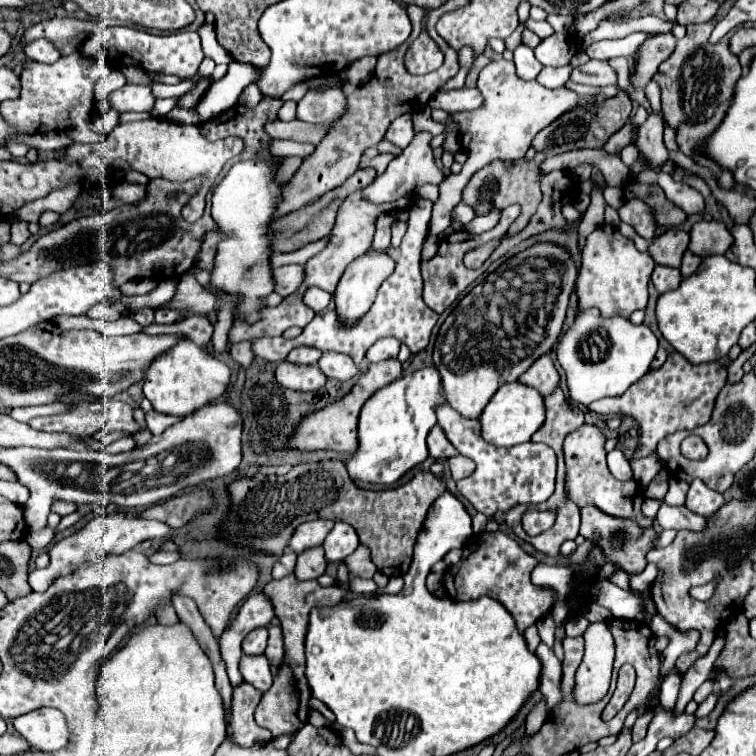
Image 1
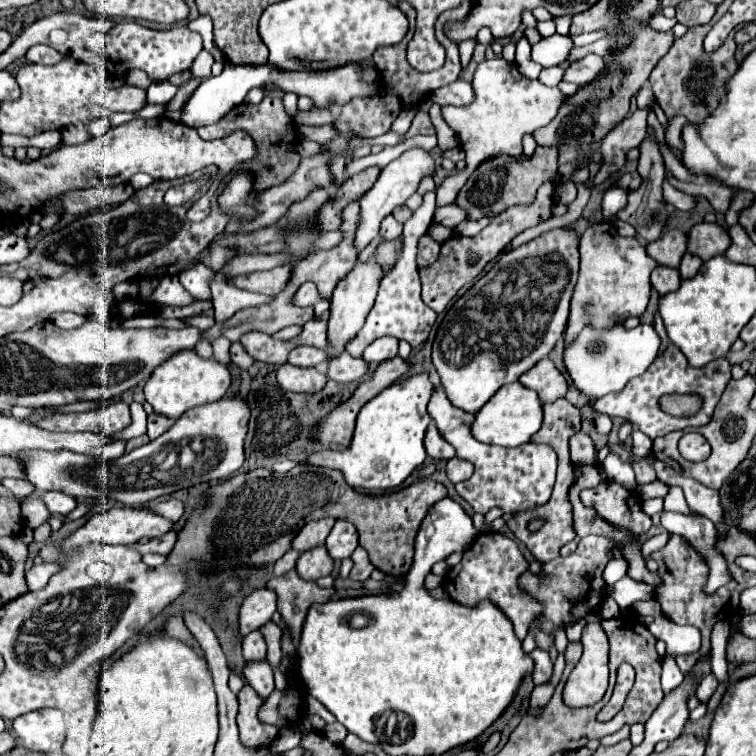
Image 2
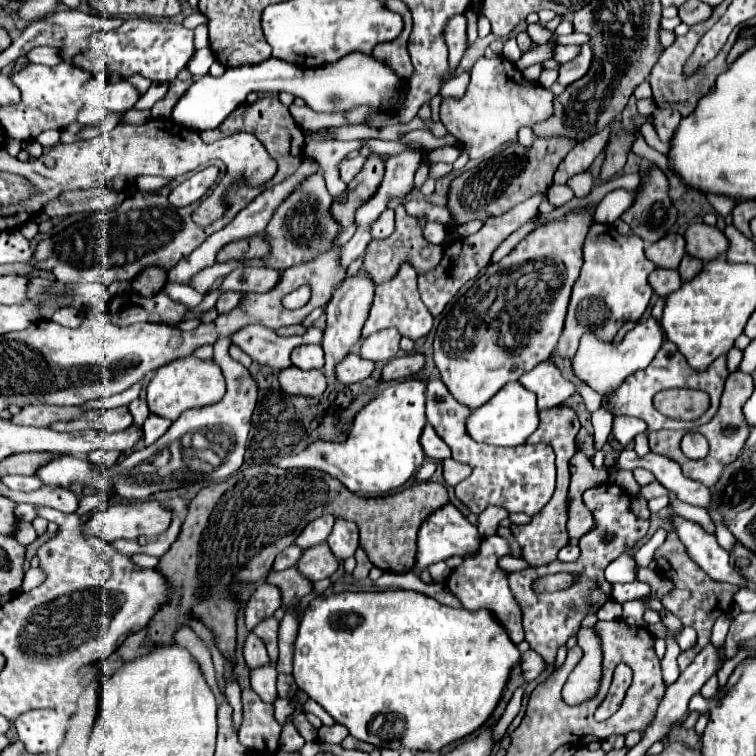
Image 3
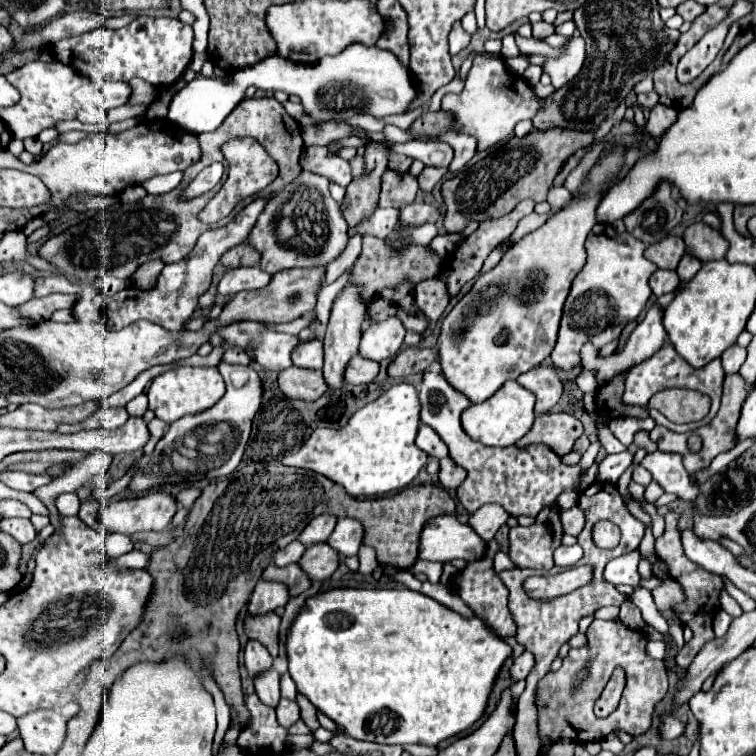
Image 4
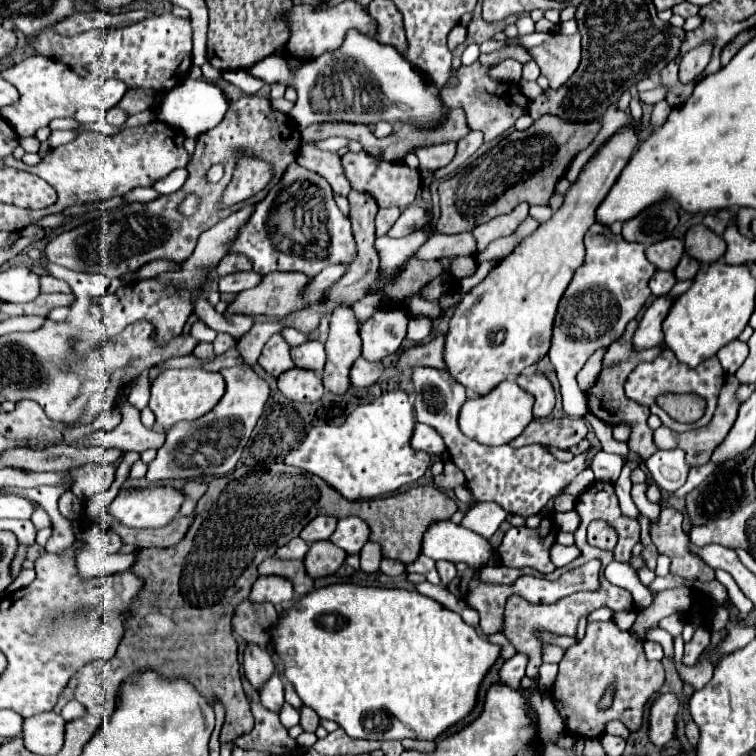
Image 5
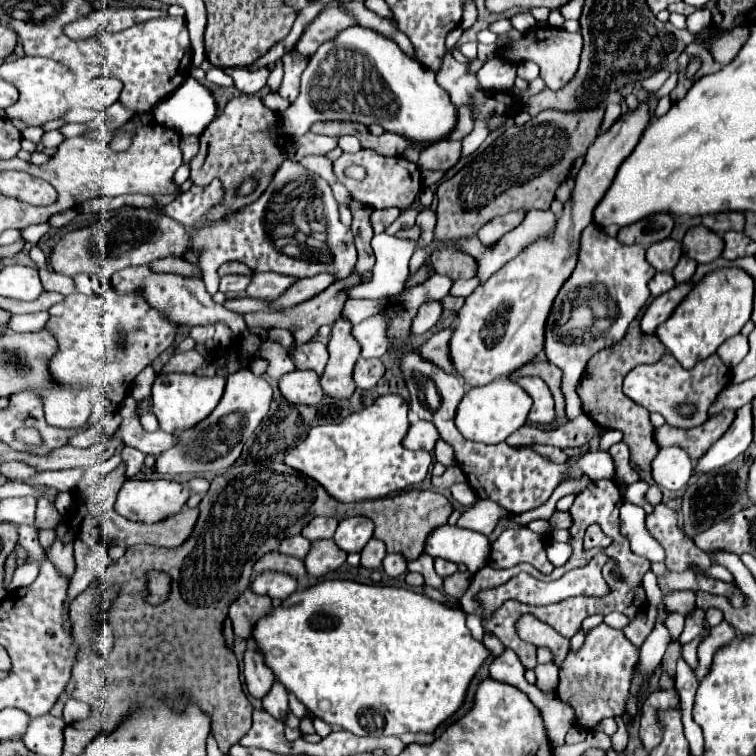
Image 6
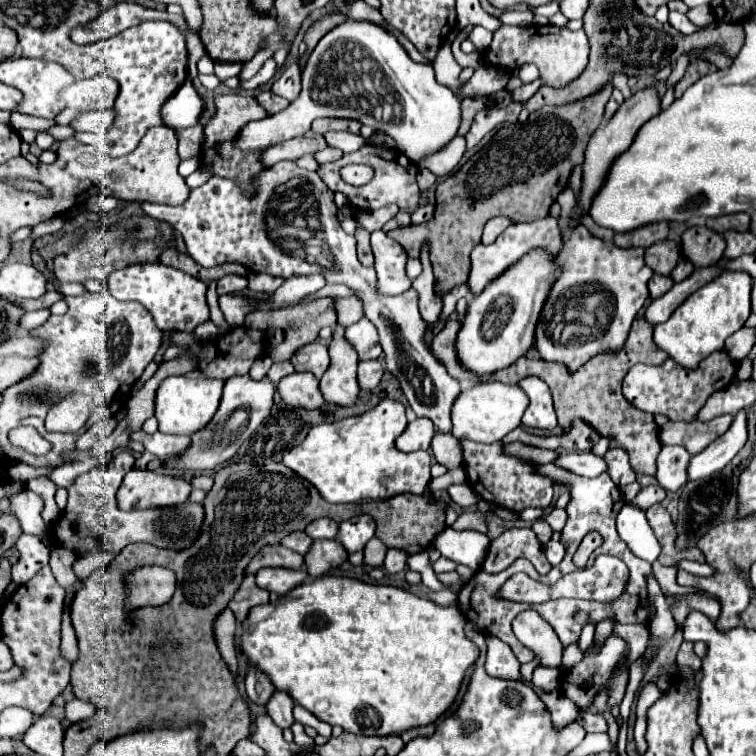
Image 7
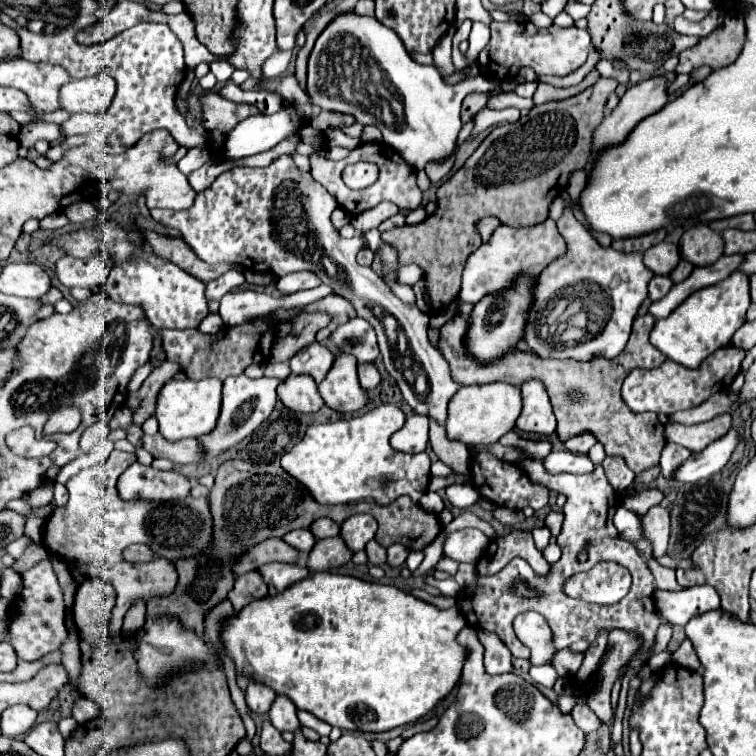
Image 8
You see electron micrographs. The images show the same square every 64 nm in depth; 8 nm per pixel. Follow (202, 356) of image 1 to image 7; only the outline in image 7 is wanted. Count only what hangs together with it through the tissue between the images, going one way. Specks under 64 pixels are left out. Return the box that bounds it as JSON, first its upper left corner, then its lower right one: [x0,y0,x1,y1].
[156,376,224,436]

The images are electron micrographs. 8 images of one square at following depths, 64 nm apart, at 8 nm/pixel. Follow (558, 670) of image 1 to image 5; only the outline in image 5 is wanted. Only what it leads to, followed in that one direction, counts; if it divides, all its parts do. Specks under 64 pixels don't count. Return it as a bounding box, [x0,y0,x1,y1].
[498,654,527,690]

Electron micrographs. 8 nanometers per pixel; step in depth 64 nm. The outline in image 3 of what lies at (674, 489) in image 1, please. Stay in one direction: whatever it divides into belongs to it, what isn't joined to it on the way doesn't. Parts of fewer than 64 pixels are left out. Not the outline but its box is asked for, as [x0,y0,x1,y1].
[670,494,716,534]

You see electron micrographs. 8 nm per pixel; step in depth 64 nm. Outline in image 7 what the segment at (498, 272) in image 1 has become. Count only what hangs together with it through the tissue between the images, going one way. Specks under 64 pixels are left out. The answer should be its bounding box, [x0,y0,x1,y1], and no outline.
[456,86,660,376]

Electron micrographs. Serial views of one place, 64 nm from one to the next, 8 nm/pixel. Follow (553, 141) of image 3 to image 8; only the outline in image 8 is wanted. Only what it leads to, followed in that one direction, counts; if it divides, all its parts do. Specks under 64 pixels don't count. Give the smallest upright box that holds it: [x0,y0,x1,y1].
[382,78,618,316]

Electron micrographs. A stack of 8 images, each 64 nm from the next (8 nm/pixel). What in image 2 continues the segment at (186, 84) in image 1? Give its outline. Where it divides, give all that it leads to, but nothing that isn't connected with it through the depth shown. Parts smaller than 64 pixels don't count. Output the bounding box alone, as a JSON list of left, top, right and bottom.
[146,82,176,104]

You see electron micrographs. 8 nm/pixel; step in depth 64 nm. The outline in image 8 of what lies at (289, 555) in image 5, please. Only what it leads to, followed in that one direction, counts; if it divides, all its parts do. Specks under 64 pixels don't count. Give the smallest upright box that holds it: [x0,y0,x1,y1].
[284,528,316,552]

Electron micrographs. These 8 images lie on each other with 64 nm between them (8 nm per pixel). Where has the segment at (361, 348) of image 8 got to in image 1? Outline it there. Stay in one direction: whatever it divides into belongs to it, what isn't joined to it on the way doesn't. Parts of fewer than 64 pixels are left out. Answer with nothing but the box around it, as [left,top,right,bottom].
[366,338,400,362]

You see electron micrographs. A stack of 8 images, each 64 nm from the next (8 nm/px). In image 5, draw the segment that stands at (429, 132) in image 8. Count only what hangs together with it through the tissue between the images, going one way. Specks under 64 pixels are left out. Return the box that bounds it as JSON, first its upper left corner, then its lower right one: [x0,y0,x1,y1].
[250,30,522,132]

